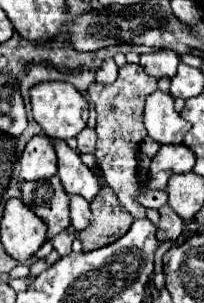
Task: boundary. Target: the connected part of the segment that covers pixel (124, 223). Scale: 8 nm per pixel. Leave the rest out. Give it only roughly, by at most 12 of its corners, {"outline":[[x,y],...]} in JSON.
{"outline":[[108,185],[90,203],[92,223],[76,233],[84,251],[120,239],[134,217]]}

